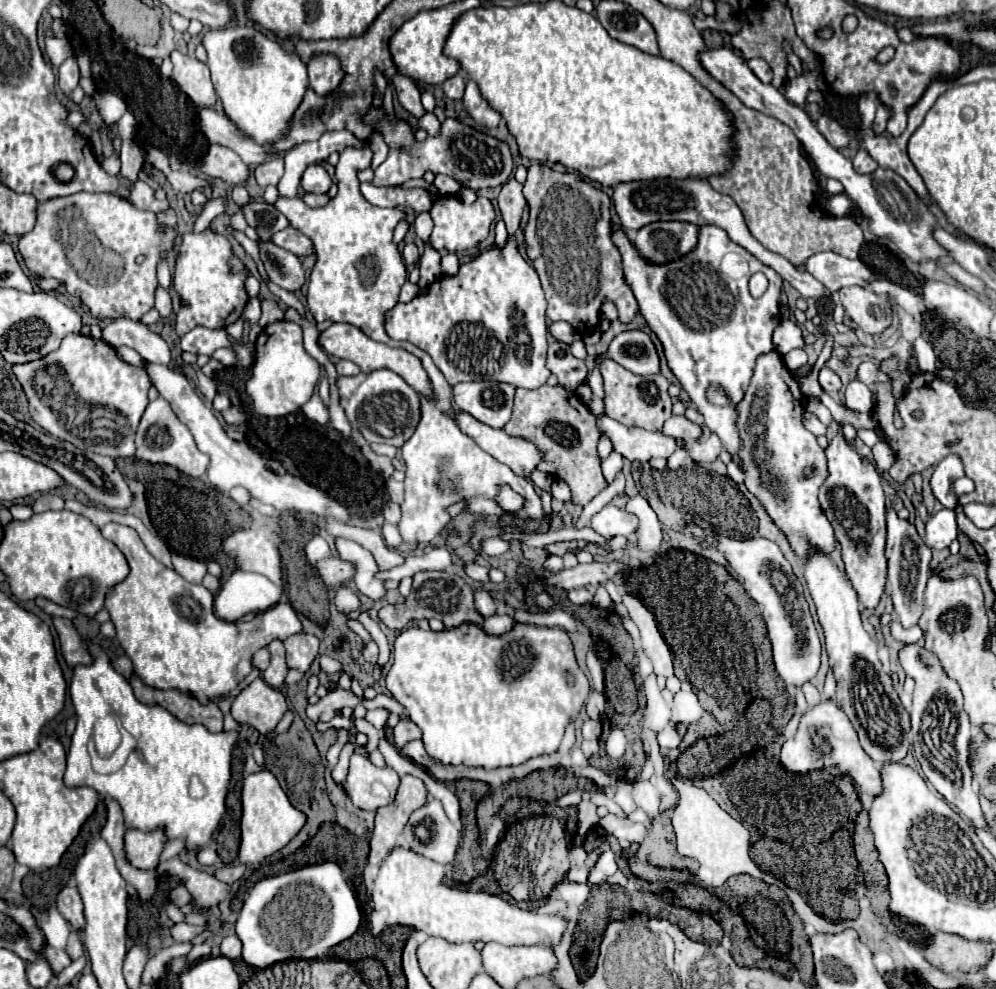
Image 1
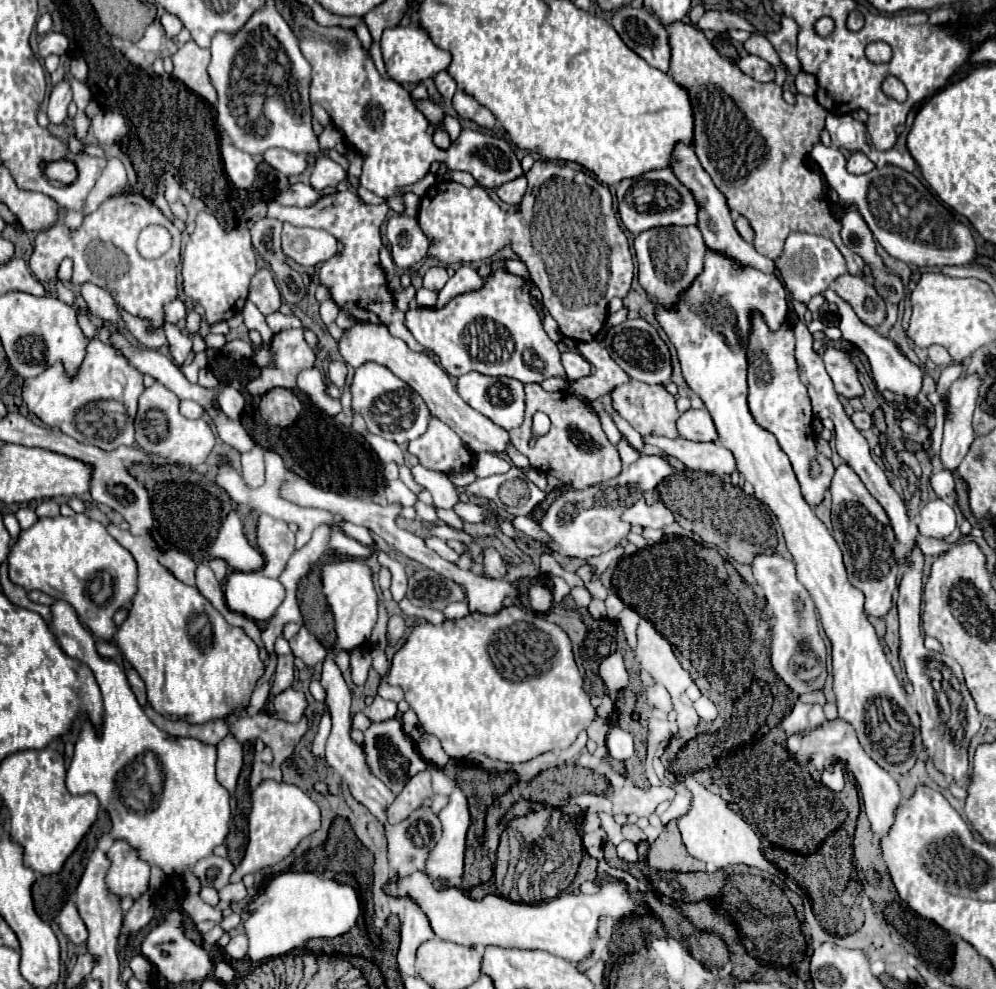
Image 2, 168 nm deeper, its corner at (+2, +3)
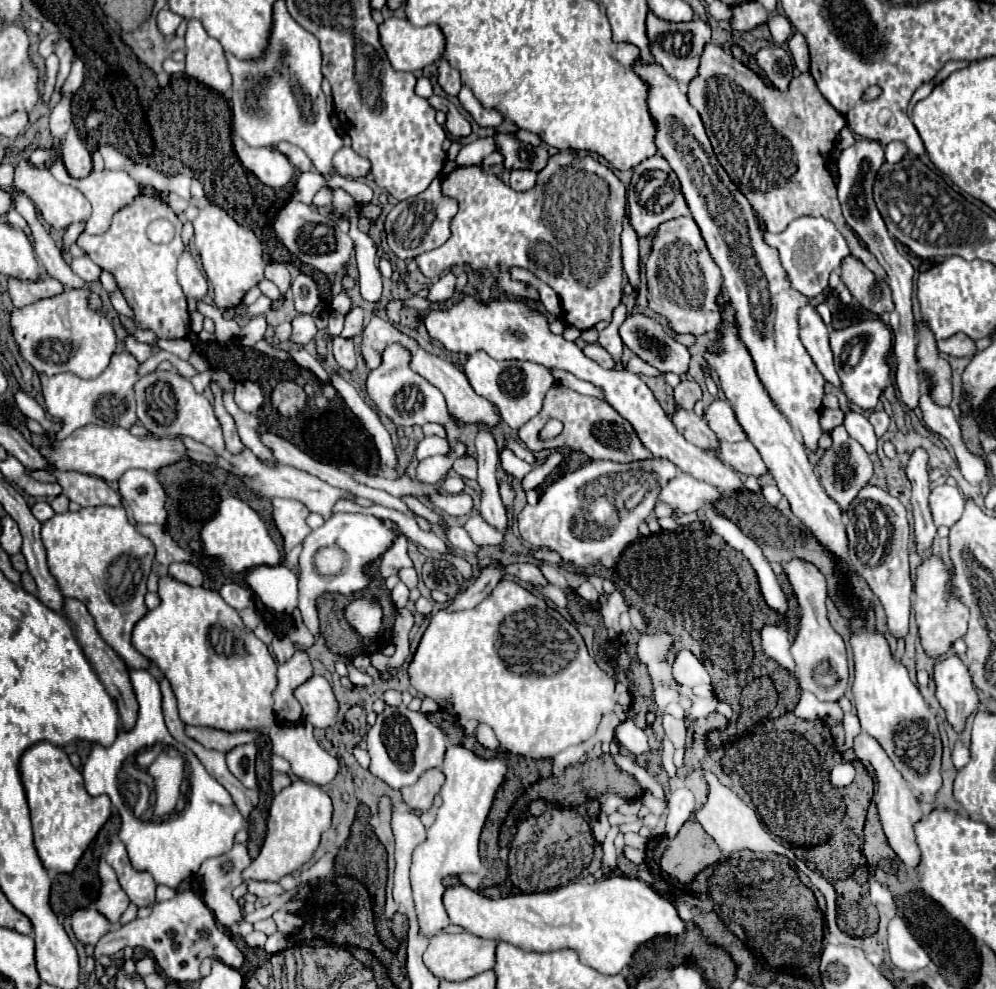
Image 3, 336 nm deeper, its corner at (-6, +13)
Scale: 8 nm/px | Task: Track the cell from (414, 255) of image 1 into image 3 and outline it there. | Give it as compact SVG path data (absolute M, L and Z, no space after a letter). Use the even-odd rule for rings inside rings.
M436 177L426 191L422 191L418 197L410 197L398 205L386 215L384 219L384 231L386 241L392 253L400 259L414 259L430 249L436 249L446 243L450 237L450 221L458 213L458 203L452 197L446 197L440 189L440 177Z

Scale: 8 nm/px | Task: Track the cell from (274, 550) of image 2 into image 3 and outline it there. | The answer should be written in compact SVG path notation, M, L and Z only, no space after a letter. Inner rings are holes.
M272 499L274 505L274 523L278 531L284 537L284 547L292 549L304 541L304 537L310 533L310 527L306 523L306 517L310 515L310 509L294 499Z

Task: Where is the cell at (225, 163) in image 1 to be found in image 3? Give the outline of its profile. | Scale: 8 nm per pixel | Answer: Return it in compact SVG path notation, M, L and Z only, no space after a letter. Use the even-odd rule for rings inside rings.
M238 135L232 137L232 145L242 165L252 171L264 185L282 189L290 183L294 167L278 149L254 149L246 145Z

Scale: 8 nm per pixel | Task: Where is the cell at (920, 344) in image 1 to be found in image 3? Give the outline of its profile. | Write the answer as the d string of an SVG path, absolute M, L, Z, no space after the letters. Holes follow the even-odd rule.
M956 333L956 335L948 337L948 339L938 341L938 349L944 355L952 355L952 357L974 357L976 351L978 351L976 341L970 339L968 335L964 335L964 333Z

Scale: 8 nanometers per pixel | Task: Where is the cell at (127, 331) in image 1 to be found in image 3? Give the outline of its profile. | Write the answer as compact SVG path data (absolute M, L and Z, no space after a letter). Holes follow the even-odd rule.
M80 257L80 259L72 259L70 261L70 269L82 277L86 283L98 281L100 279L100 267L90 259L90 257Z

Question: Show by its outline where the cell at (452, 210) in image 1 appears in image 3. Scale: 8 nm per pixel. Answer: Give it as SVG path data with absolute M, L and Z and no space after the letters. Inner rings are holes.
M572 151L552 155L546 169L538 173L538 181L530 191L518 193L494 173L482 171L480 165L456 167L442 179L442 191L454 197L460 205L458 215L452 221L452 237L446 245L422 253L416 257L418 269L428 279L436 279L442 273L470 265L472 271L484 271L496 279L500 293L510 299L528 301L528 283L510 277L512 267L522 267L534 273L540 281L548 283L562 301L564 319L568 325L584 331L594 327L598 321L612 321L612 311L622 301L622 217L626 213L626 187L614 175L614 171L596 159L580 159Z

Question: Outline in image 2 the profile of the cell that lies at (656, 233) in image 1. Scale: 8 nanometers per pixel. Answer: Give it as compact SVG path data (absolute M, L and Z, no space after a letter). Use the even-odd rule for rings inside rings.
M670 225L670 227L654 227L642 231L634 239L634 249L638 259L638 269L640 269L638 271L640 285L650 295L652 303L664 307L676 305L678 293L684 291L694 281L694 277L702 271L704 253L706 253L702 233L696 225L688 225L688 227Z

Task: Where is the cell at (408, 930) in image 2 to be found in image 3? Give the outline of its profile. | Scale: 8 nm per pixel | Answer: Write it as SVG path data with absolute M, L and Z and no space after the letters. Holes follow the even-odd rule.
M450 745L444 755L442 773L446 775L446 783L440 791L442 807L438 809L434 825L426 833L426 841L414 851L410 875L418 923L422 935L428 937L440 933L444 927L450 925L450 919L442 905L442 895L446 891L442 879L452 873L478 873L482 867L478 855L478 839L490 813L494 795L506 779L506 763L500 757L482 759L464 745Z

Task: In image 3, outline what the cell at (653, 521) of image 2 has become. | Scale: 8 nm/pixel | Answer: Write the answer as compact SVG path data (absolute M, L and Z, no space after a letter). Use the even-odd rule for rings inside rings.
M678 475L666 485L666 489L660 493L660 501L680 509L682 513L692 513L702 509L708 503L718 503L722 501L724 493L704 481L694 479L692 475Z

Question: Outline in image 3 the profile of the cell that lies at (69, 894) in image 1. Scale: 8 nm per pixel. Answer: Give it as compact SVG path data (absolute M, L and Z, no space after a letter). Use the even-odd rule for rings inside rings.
M94 907L80 909L72 915L72 931L76 939L82 945L96 945L98 939L110 931L114 931L118 925L110 923L102 913L98 913Z

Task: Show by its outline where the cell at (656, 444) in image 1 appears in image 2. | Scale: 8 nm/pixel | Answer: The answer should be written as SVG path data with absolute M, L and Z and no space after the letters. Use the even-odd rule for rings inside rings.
M646 435L644 443L656 445L662 453L682 461L688 469L698 469L698 471L716 473L716 475L732 473L736 469L732 453L716 441L696 443L682 437L668 439L660 435Z

